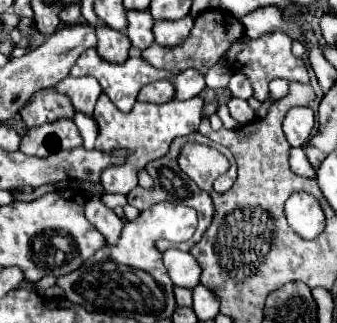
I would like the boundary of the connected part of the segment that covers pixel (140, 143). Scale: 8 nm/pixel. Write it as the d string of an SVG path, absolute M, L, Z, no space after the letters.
M102 93L98 97L96 109L94 109L94 119L100 127L96 149L102 153L112 153L116 149L126 149L126 161L122 165L112 165L102 171L100 183L107 193L121 193L127 195L138 185L138 171L146 167L148 161L164 157L168 153L168 147L174 137L180 135L190 135L198 131L200 119L202 119L202 107L204 101L200 97L188 99L188 101L178 101L172 99L170 103L164 105L154 105L154 103L136 103L130 113L122 113L114 107L114 103Z

